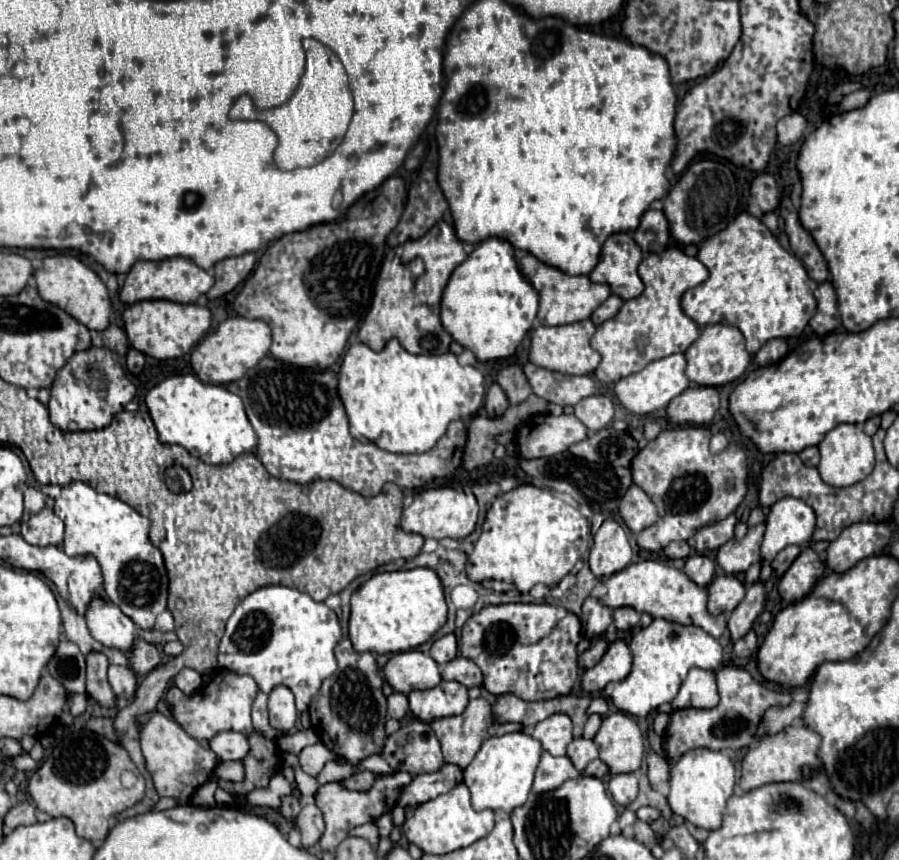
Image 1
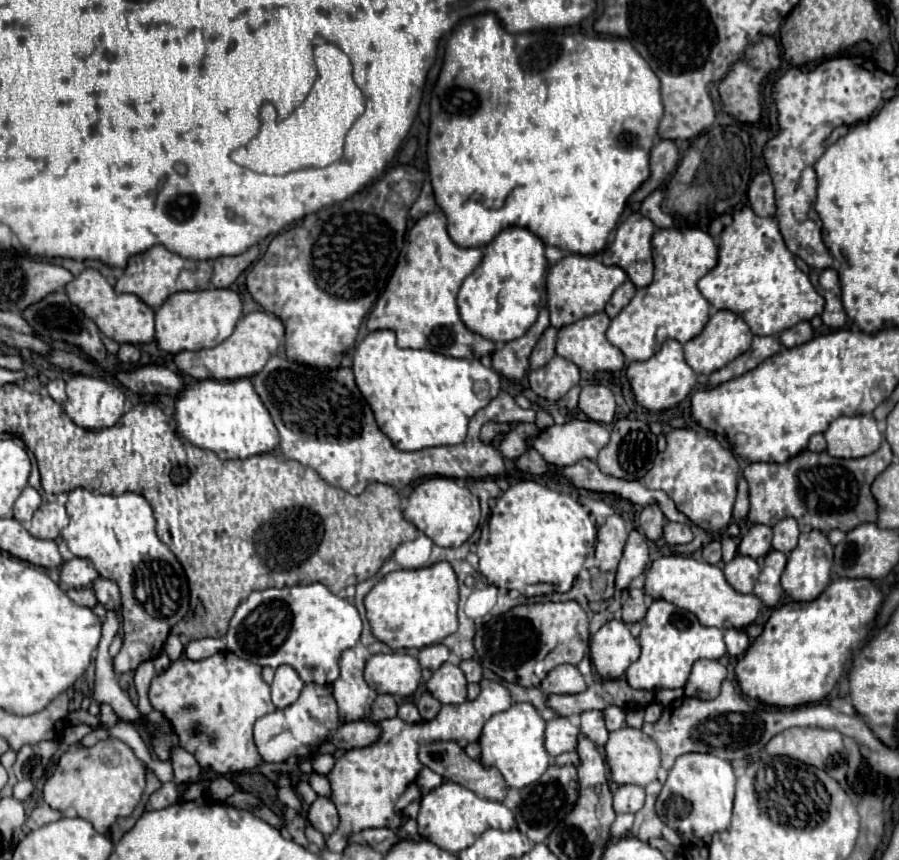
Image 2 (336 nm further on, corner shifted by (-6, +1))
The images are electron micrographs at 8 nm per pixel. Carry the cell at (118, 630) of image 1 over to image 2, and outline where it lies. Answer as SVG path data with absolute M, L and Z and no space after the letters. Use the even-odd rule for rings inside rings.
M73 558L61 566L61 582L65 582L67 588L91 588L93 582L99 578L99 572L89 560Z

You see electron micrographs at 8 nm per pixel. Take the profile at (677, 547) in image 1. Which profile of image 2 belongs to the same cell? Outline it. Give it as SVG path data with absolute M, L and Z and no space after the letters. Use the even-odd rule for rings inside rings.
M669 522L663 530L663 538L667 544L677 546L677 544L689 544L693 540L693 530L685 524L677 524L677 522Z

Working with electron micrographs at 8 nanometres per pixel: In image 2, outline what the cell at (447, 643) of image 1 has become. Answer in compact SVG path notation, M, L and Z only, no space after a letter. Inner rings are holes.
M433 644L433 646L425 646L417 658L423 668L437 670L441 664L449 660L449 656L451 656L451 650L445 644Z

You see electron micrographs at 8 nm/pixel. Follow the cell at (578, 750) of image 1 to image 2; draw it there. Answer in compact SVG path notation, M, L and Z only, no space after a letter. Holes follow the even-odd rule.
M583 712L581 714L581 734L587 736L597 748L603 748L607 742L607 728L603 722L603 714L601 712Z

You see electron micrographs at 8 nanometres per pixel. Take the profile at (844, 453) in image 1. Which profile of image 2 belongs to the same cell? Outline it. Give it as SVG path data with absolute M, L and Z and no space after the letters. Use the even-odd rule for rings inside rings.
M841 416L825 432L827 454L833 458L863 458L873 454L881 444L881 432L875 418L865 416Z

